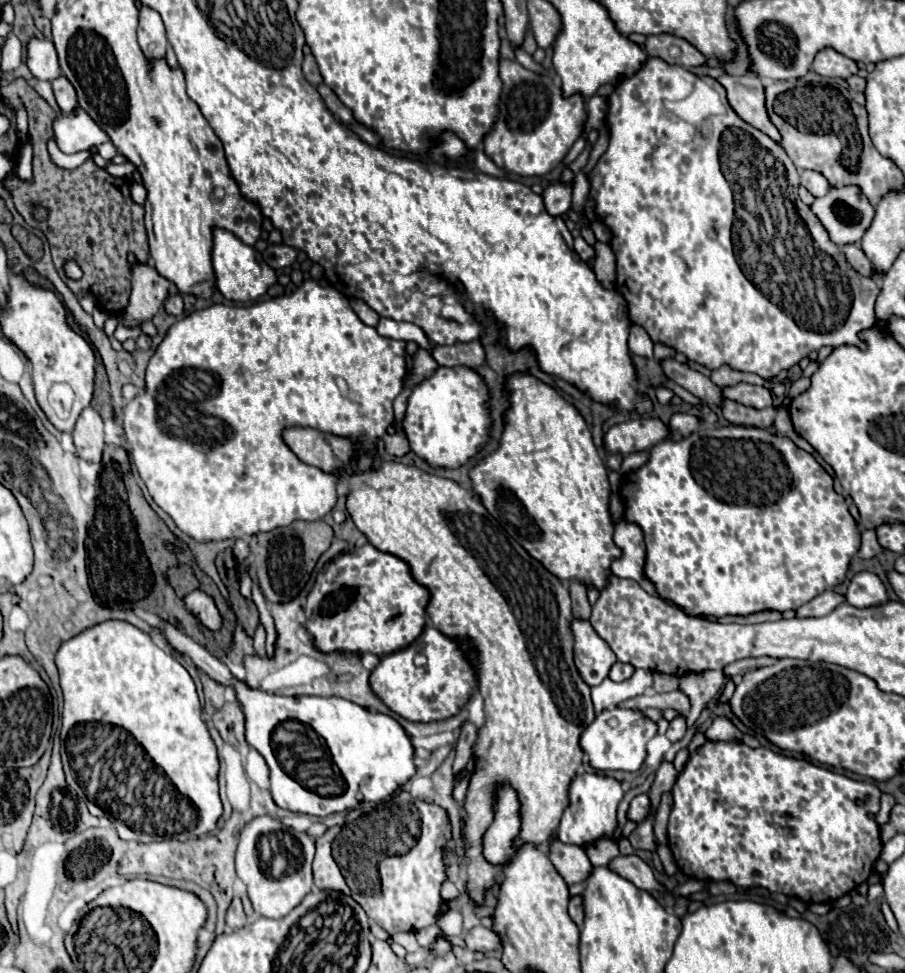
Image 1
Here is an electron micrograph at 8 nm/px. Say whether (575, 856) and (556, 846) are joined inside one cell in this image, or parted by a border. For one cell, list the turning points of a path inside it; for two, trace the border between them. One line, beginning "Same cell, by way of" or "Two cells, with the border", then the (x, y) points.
Same cell, by way of (568, 850)

